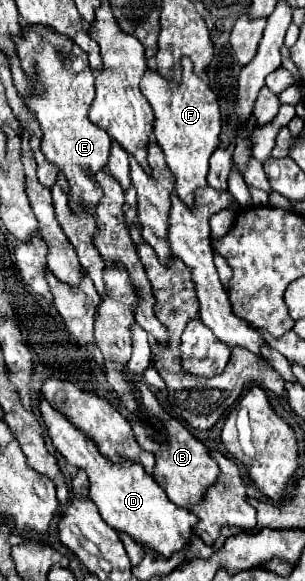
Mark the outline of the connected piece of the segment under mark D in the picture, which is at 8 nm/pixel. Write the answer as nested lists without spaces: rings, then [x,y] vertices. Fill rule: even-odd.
[[[46,399],[40,401],[40,411],[54,447],[62,453],[62,457],[70,465],[76,465],[88,475],[90,497],[96,503],[102,519],[112,529],[124,531],[138,545],[142,545],[144,549],[152,549],[166,559],[170,559],[174,553],[182,551],[190,543],[190,537],[194,535],[192,525],[198,523],[198,517],[188,509],[176,507],[166,497],[164,489],[142,469],[142,465],[128,463],[128,461],[118,465],[102,457],[96,445],[88,437],[84,437],[84,433],[80,433],[62,413],[54,411]]]

